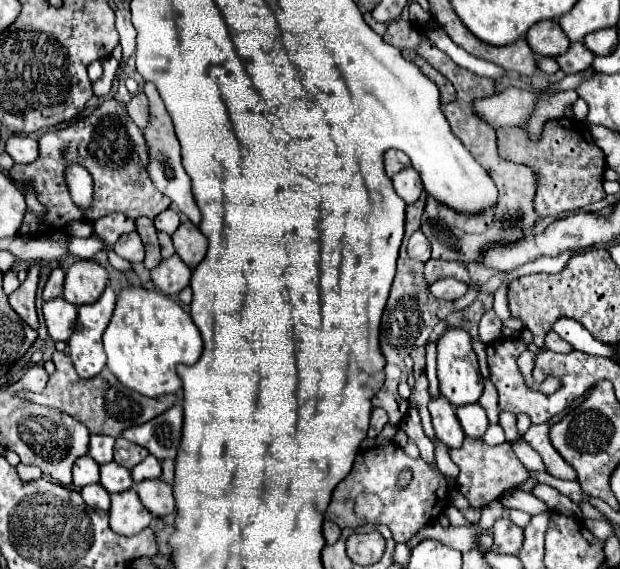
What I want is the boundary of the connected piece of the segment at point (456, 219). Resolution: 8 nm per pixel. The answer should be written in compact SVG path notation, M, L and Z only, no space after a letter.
M405 20L391 22L383 40L391 46L397 46L399 50L413 48L419 56L423 56L427 62L431 62L431 66L437 68L455 86L457 96L453 102L443 106L443 112L451 124L451 130L457 134L457 138L461 138L463 144L467 144L467 148L475 160L491 174L491 178L499 190L497 204L485 212L479 212L479 214L457 212L449 206L435 202L433 196L427 196L427 204L425 204L423 218L421 218L421 230L425 232L425 236L431 242L431 248L433 248L431 258L433 260L479 262L483 252L489 246L505 246L505 244L513 244L513 242L523 240L525 234L531 232L535 222L541 220L541 216L535 212L535 206L533 206L535 192L537 192L537 174L533 170L529 170L527 166L517 166L517 164L509 164L507 160L503 160L497 154L495 130L473 112L475 100L497 94L495 80L481 78L481 76L457 66L445 52L441 52L437 46L433 46L425 38L425 34L419 30L419 26L415 26L413 22L405 22Z

